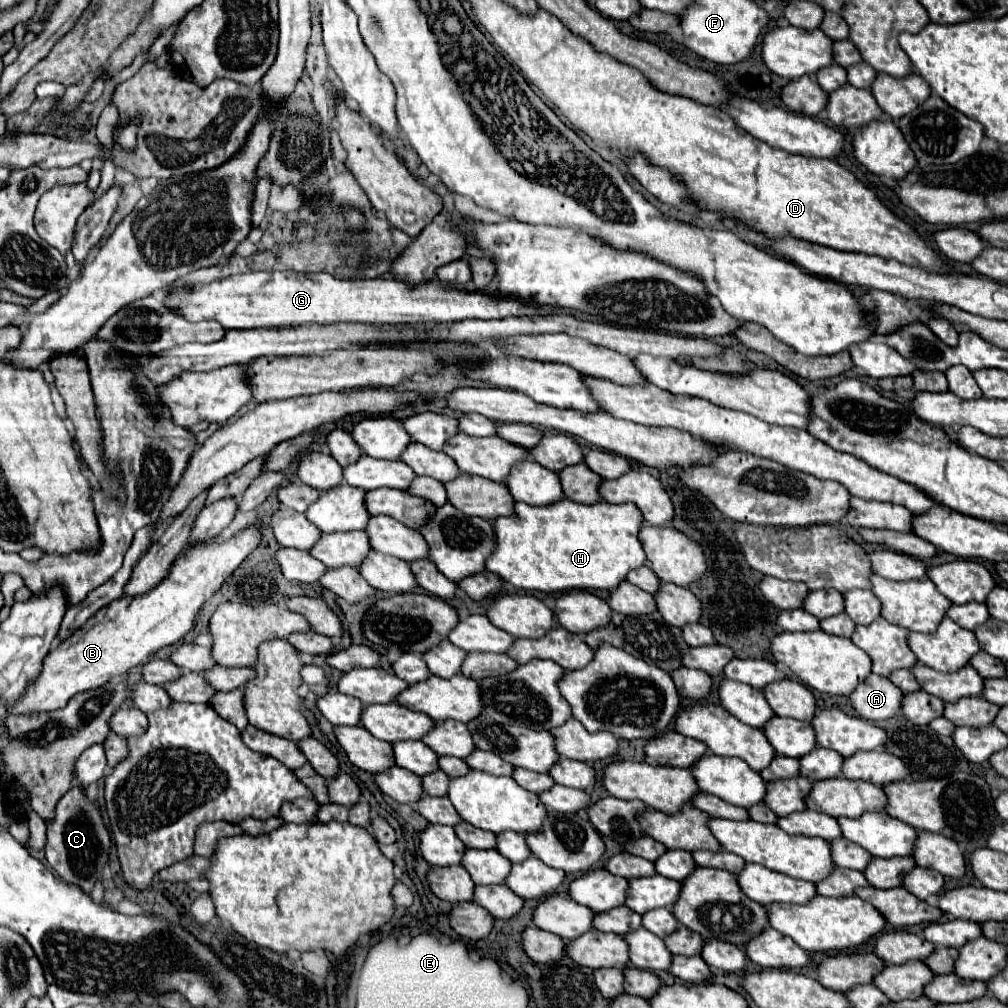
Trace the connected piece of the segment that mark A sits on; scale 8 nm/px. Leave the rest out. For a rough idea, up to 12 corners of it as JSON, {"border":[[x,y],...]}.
{"border":[[870,674],[850,694],[854,710],[870,722],[902,708],[904,692]]}

